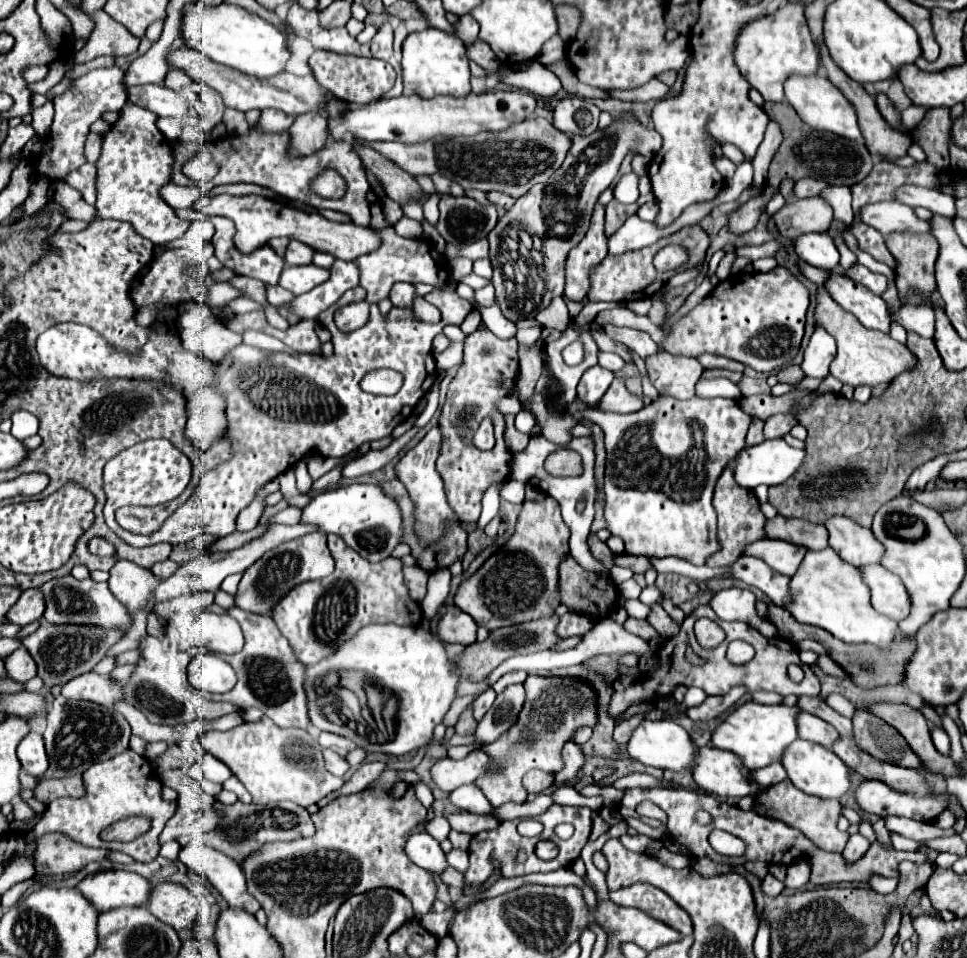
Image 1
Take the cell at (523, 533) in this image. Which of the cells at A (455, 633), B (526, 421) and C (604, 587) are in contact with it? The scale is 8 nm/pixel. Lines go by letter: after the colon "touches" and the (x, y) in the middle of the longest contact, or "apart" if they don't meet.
A: touches (467, 613)
B: apart
C: touches (559, 579)

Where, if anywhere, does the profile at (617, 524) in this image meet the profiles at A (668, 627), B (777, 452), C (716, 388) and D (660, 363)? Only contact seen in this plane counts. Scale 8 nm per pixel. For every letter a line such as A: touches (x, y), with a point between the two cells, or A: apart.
A: apart
B: touches (735, 455)
C: touches (717, 396)
D: touches (676, 398)

